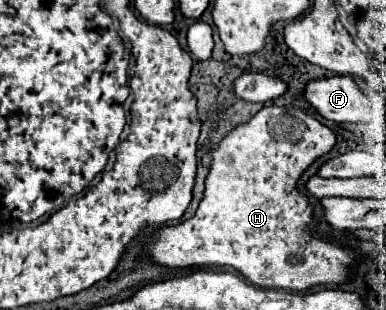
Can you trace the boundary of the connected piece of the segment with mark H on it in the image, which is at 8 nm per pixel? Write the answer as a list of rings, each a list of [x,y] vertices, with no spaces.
[[[262,107],[250,121],[232,129],[212,153],[210,175],[206,177],[204,199],[192,219],[178,223],[174,227],[164,227],[154,235],[154,241],[146,241],[150,259],[168,267],[188,267],[188,265],[228,265],[240,271],[245,279],[264,289],[286,289],[301,292],[312,285],[322,283],[342,283],[348,279],[348,267],[356,263],[358,255],[338,247],[328,240],[314,237],[312,209],[308,199],[296,191],[296,181],[302,171],[322,153],[328,151],[324,135],[332,131],[306,115],[304,111],[288,111],[284,107]]]

